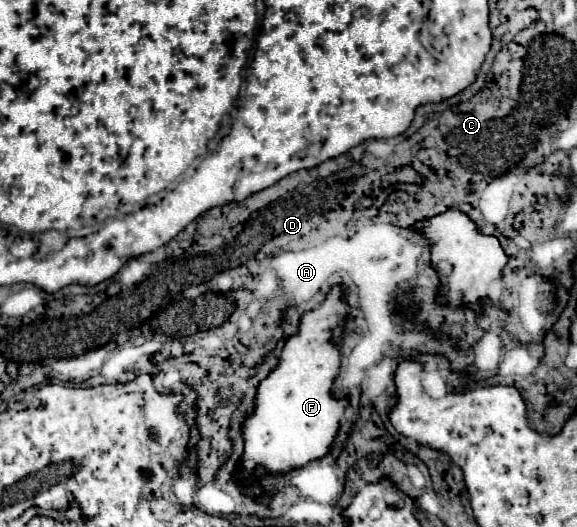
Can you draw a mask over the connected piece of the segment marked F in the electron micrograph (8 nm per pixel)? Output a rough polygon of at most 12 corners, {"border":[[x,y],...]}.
{"border":[[335,286],[301,316],[243,424],[245,472],[329,452],[349,306]]}

